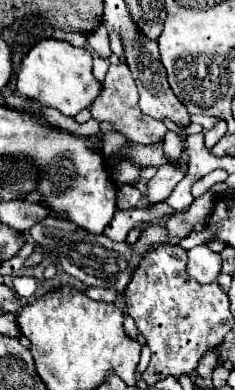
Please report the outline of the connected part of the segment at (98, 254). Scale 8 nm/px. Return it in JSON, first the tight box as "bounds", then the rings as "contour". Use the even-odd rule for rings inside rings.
{"bounds":[30,217,168,293],"contour":[[[46,217],[36,227],[30,229],[30,237],[44,249],[48,249],[64,267],[64,271],[76,279],[80,279],[88,287],[114,287],[118,293],[124,291],[124,287],[130,283],[130,271],[134,271],[140,265],[140,259],[144,257],[146,249],[152,249],[154,243],[168,243],[168,233],[164,227],[152,225],[140,241],[134,243],[130,249],[124,241],[116,243],[110,241],[106,235],[94,235],[90,231],[82,231],[80,227],[74,227],[66,219]]]}

